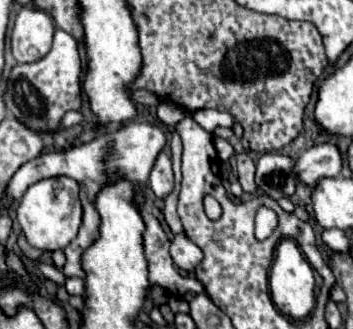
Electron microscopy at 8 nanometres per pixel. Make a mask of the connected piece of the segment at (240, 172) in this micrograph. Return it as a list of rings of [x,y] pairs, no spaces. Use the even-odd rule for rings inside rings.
[[[235,154],[235,160],[237,160],[237,178],[239,178],[239,184],[243,186],[243,190],[247,194],[255,194],[257,186],[255,186],[255,164],[253,160],[249,158],[249,154]]]

